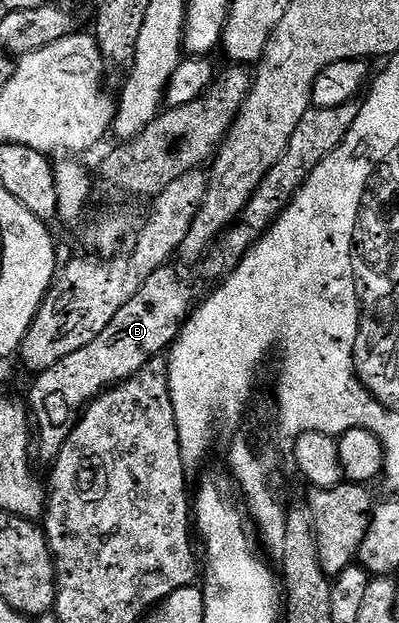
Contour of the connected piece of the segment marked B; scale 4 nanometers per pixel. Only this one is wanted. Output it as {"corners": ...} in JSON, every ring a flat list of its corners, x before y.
{"corners":[[172,267,154,271,154,275,138,287,138,295,110,319,110,327,106,327,102,335,86,343,86,347,78,347,74,355,66,355,66,359,54,363,54,367,35,374,33,381,36,382,26,396,26,405,34,422,34,445,39,460,41,457,47,463,55,462,85,409,101,393,128,381,142,371,146,363,171,350,193,309,192,289]]}

